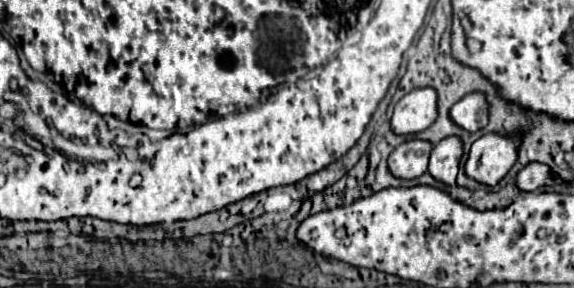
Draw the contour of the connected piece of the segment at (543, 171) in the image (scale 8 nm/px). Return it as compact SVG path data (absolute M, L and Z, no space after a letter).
M529 163L517 175L517 185L523 191L535 191L537 187L547 185L547 183L555 183L555 179L551 177L549 167L547 165L541 165L541 163Z

